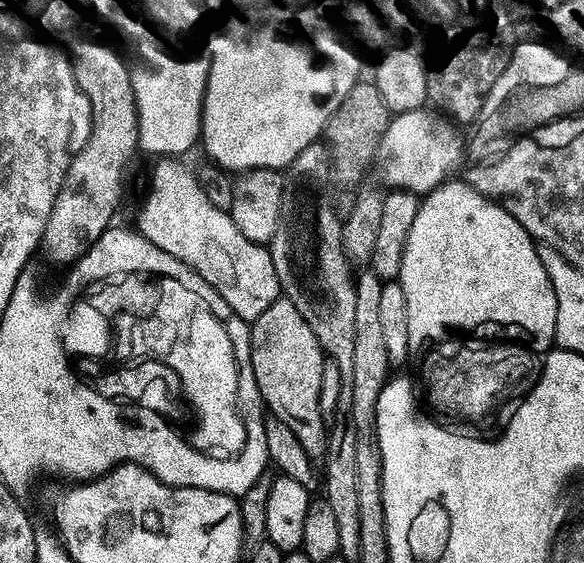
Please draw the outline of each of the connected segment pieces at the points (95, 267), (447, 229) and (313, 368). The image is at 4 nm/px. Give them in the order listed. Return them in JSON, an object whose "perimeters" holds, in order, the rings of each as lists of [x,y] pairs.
{"perimeters":[[[[109,226],[102,234],[102,238],[98,238],[92,247],[81,257],[80,266],[83,276],[99,276],[102,278],[107,273],[122,272],[127,269],[159,271],[165,273],[169,278],[174,278],[177,282],[182,282],[182,286],[186,286],[191,292],[201,296],[202,302],[206,302],[213,309],[220,310],[224,308],[224,299],[216,295],[216,291],[209,288],[208,283],[204,281],[190,266],[186,266],[178,258],[174,258],[170,254],[166,254],[166,250],[158,250],[158,246],[154,246],[154,242],[150,242],[146,237],[141,236],[139,231],[128,228],[116,228],[117,226]]],[[[445,182],[436,187],[421,199],[418,215],[414,217],[414,226],[410,226],[410,238],[406,238],[406,250],[400,267],[399,282],[402,286],[402,294],[406,294],[406,330],[408,331],[408,343],[413,349],[420,349],[420,340],[423,336],[436,336],[436,332],[447,334],[451,328],[467,328],[471,324],[481,325],[482,322],[501,321],[510,323],[519,331],[531,334],[533,338],[555,341],[556,323],[558,322],[558,302],[556,301],[556,288],[550,282],[546,274],[546,266],[540,260],[540,249],[537,241],[528,235],[528,231],[520,225],[495,200],[489,200],[476,188],[467,182]]],[[[286,298],[270,302],[258,318],[251,321],[252,334],[249,339],[249,350],[252,352],[254,377],[257,378],[258,389],[264,399],[264,407],[271,415],[282,418],[290,430],[304,444],[308,455],[313,458],[323,457],[326,447],[326,424],[324,428],[325,413],[320,411],[320,387],[322,386],[322,370],[326,359],[324,351],[318,346],[318,338],[314,338],[314,330],[306,326],[306,318],[298,314],[298,306]]]]}

